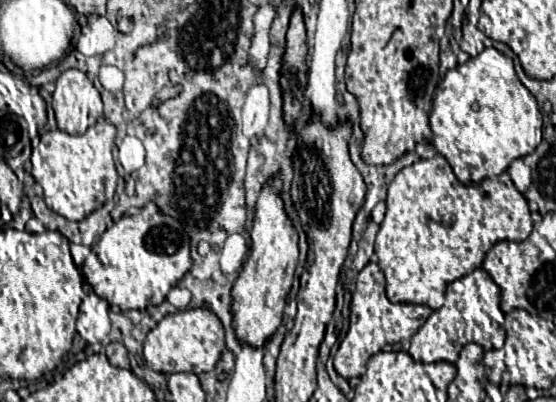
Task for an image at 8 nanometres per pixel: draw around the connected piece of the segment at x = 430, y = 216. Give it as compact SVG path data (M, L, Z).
M440 154L428 160L420 160L408 168L402 168L388 186L386 206L388 210L376 236L376 256L378 266L386 276L386 296L390 302L424 304L430 306L432 310L438 310L444 304L446 284L480 268L482 258L496 242L500 240L522 242L532 232L528 202L516 190L508 172L494 178L486 178L478 186L462 184L454 176L452 166Z

